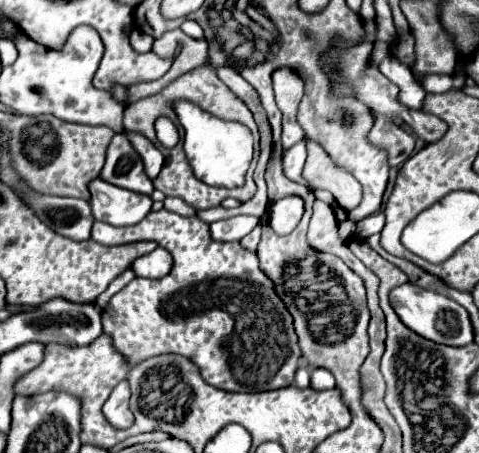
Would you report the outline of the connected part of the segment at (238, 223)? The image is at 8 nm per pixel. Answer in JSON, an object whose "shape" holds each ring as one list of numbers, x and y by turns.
{"shape":[[233,217,227,221,217,221,211,227,211,235,213,239,219,241,241,241,253,227,257,225,255,217]]}

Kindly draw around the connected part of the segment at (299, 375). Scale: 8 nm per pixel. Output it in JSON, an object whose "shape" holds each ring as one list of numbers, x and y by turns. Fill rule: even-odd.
{"shape":[[301,363,297,373,295,373,295,385,297,387,309,387,309,373,311,373,311,367,307,363]]}

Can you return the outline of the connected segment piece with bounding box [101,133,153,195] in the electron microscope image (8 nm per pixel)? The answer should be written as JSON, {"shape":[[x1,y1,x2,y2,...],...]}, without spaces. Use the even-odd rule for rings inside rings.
{"shape":[[117,133,107,147,107,159,105,159,101,177,107,183,125,187,129,191,137,191,143,195,153,193,153,183,143,171,141,157,127,141,127,137,123,137,121,133]]}

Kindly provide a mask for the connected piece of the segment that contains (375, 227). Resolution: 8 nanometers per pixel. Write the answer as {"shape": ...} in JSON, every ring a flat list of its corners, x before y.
{"shape":[[373,213,373,215,369,215,357,223,357,237,367,239,367,237,379,233,383,229,383,225,385,225,383,213]]}

